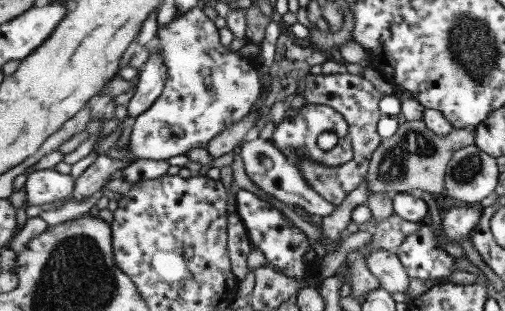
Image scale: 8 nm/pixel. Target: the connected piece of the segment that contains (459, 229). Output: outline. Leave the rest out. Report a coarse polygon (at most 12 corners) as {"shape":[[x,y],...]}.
{"shape":[[480,203],[451,208],[442,219],[446,238],[461,245],[477,225]]}

